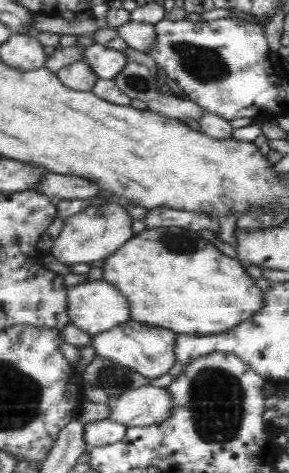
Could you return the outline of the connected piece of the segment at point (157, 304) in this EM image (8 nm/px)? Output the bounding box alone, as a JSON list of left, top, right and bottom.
[103,227,267,334]

